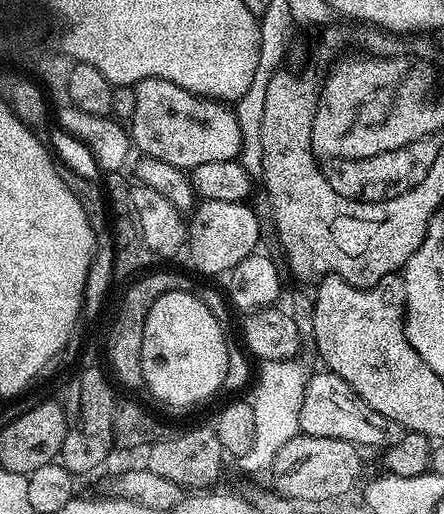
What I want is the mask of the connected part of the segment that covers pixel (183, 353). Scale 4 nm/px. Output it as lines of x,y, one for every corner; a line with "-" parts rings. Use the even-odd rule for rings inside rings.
188,290
161,294
161,298
157,298
157,302
153,302
153,306
145,318
145,334
141,338
141,370
143,371
143,383
146,391
151,391
153,399
160,400
161,403
168,404
171,408
187,408
190,404
199,404
202,400
209,399
226,382
227,367
231,364
231,356
227,353
227,336
223,333
224,325
215,317
213,310
209,310
206,299
202,295
194,296
193,293
194,291

